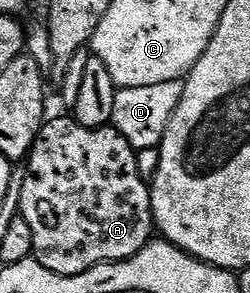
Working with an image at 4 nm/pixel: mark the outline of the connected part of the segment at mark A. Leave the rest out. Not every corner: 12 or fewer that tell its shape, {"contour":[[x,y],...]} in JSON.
{"contour":[[111,125],[42,126],[24,164],[32,258],[82,275],[154,238]]}

